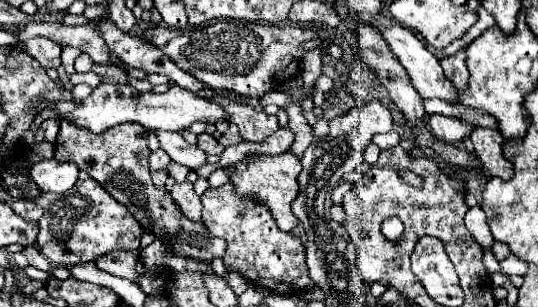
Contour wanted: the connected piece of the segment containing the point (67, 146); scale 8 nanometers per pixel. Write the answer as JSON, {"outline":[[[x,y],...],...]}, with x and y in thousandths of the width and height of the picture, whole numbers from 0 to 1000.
{"outline":[[[117,391],[110,443],[102,456],[102,521],[139,528],[147,554],[169,567],[169,580],[180,586],[214,651],[240,678],[240,691],[262,736],[281,743],[288,769],[303,788],[314,788],[325,821],[370,847],[411,840],[418,821],[418,782],[392,775],[374,723],[348,717],[325,671],[322,645],[303,612],[284,606],[273,515],[273,423],[262,404],[217,404],[191,436],[173,436],[154,417],[139,417],[132,397]]]}

